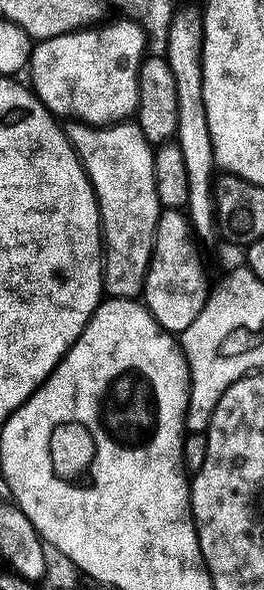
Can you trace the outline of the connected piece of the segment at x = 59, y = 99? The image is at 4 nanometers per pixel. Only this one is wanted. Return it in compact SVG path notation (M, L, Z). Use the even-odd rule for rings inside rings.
M117 18L114 24L102 23L80 32L68 32L55 38L38 40L32 45L27 73L33 79L32 91L38 100L53 113L54 117L73 116L74 121L94 126L108 126L125 122L137 110L137 75L146 55L145 32L135 21Z

